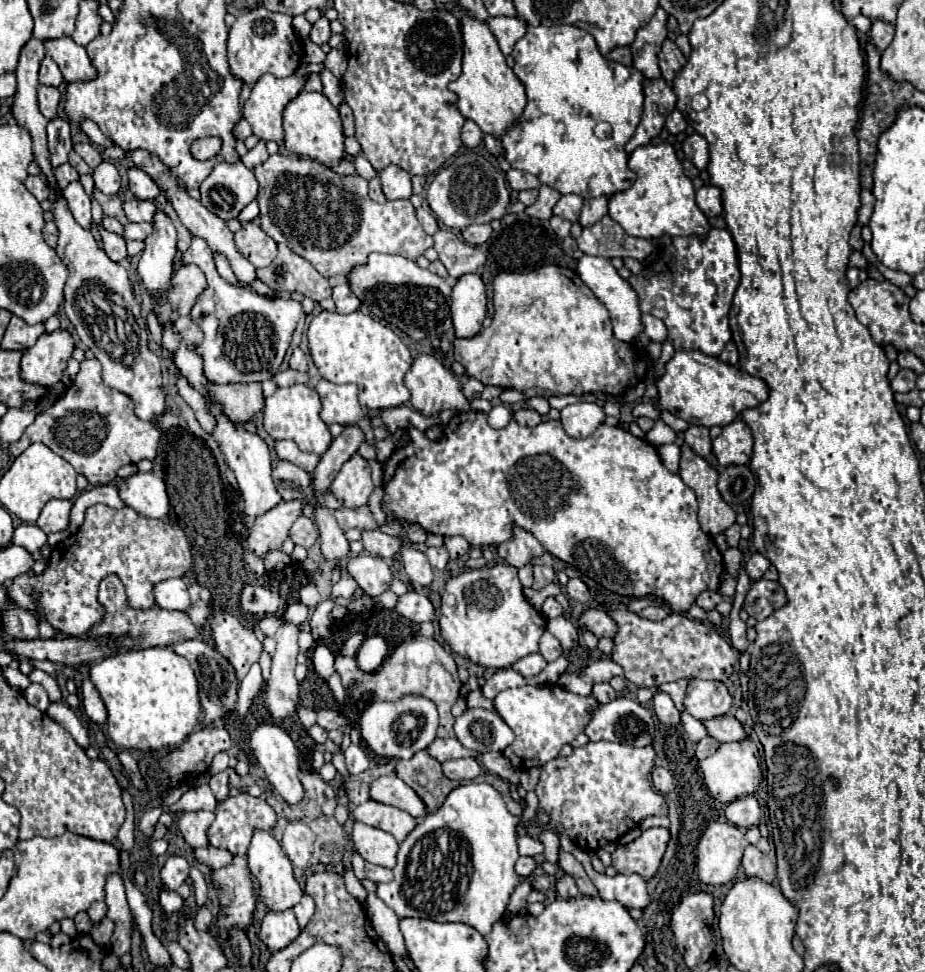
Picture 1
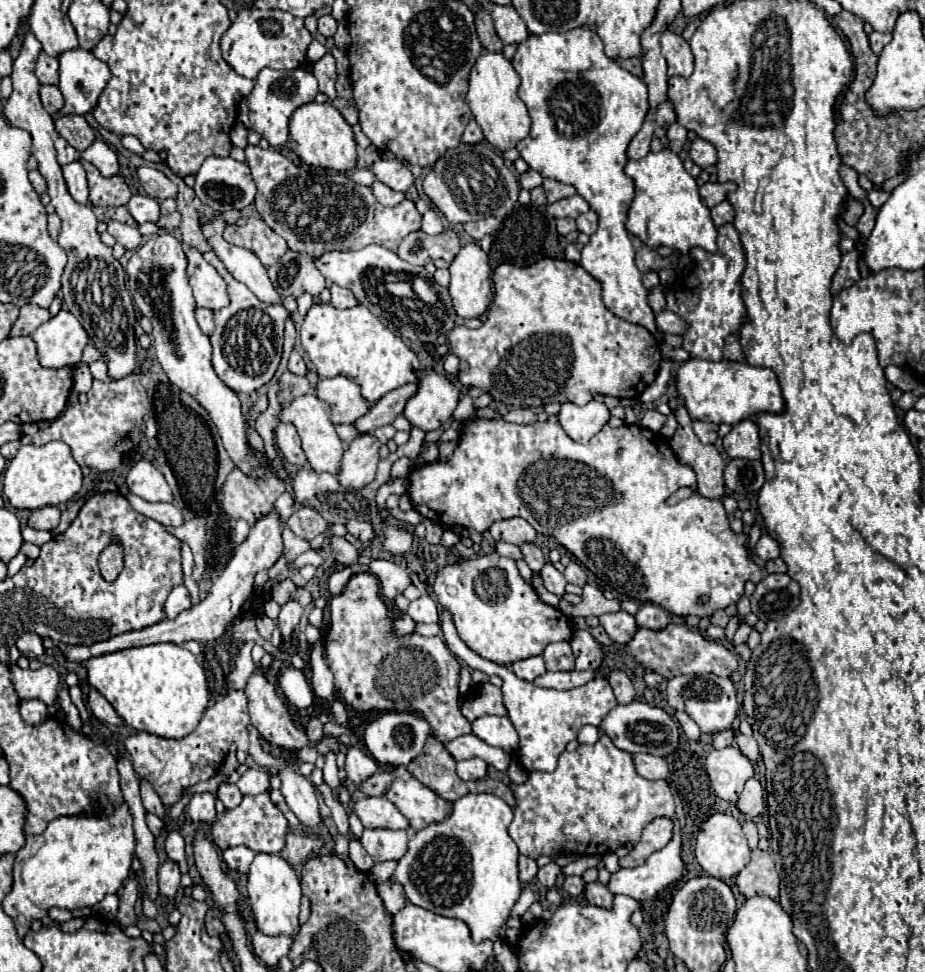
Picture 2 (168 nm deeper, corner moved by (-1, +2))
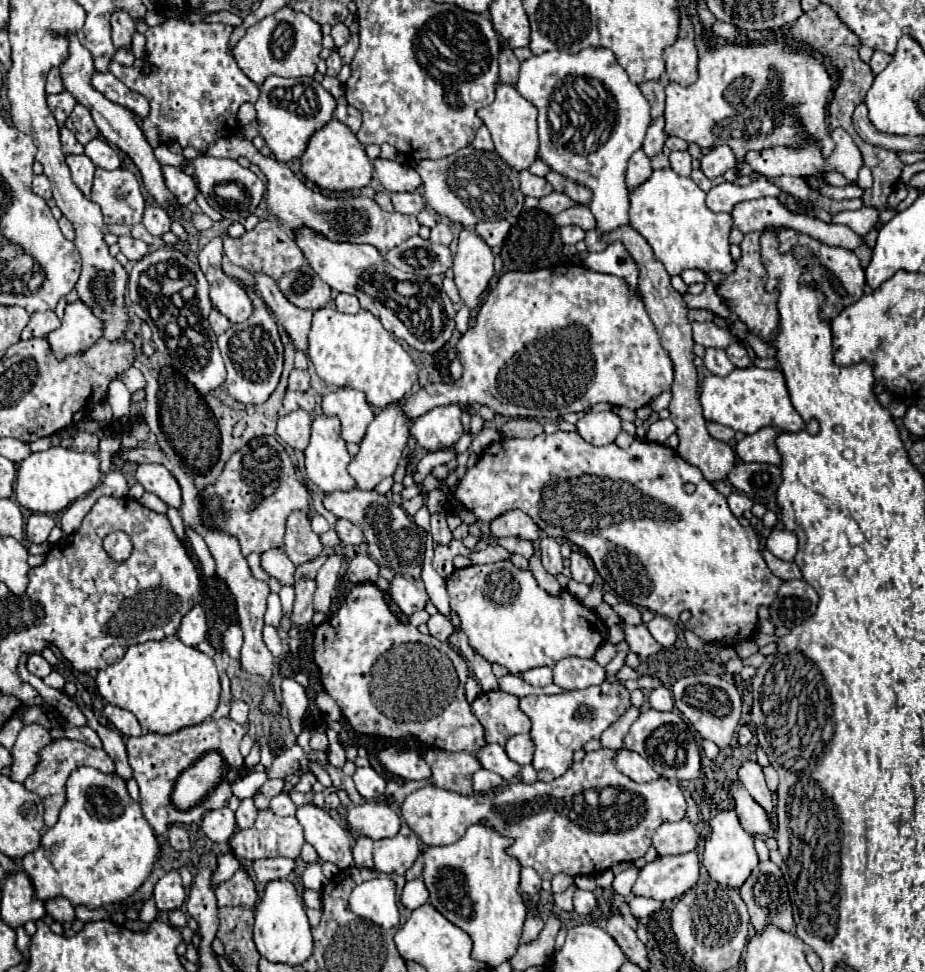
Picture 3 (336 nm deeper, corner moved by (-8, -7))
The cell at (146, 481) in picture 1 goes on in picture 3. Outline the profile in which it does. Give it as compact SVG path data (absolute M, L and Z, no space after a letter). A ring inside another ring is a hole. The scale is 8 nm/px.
M156 463L140 465L138 471L136 471L136 481L148 493L154 493L156 497L160 497L166 505L176 507L176 509L180 507L180 503L182 503L180 487L164 465L156 465Z

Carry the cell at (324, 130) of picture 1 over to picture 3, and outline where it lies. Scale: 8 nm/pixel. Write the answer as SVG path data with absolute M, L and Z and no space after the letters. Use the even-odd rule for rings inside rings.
M330 119L324 127L312 133L300 161L302 161L302 173L308 181L316 183L322 189L332 189L332 191L360 189L370 183L374 171L372 161L364 151L364 145L338 119Z

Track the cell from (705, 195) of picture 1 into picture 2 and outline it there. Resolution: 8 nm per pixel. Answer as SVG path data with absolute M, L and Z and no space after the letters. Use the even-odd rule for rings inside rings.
M707 182L707 184L703 184L699 188L701 198L703 198L703 202L709 208L717 206L719 202L723 202L731 190L735 190L735 184L731 184L731 182L725 182L725 184L721 184L721 182Z

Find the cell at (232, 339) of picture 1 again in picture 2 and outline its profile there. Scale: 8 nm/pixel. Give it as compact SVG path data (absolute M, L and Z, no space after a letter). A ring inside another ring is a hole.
M203 254L205 260L225 278L229 284L231 304L215 312L215 332L211 334L213 344L213 368L217 376L237 394L251 394L265 386L281 360L283 346L283 326L289 318L289 312L283 306L269 306L261 302L243 282L237 282L217 254Z

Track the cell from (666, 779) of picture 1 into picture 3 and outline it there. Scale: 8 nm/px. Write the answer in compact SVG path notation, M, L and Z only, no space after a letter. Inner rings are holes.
M628 749L618 751L616 767L636 783L650 783L650 781L660 779L660 775L656 775L656 771L650 767L646 759L642 759L638 753L628 751Z

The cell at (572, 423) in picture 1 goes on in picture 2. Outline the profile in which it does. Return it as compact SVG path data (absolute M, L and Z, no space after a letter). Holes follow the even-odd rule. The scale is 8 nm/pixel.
M591 400L585 406L577 404L563 404L559 412L559 422L563 430L575 440L575 442L589 442L609 420L609 410L603 402Z

